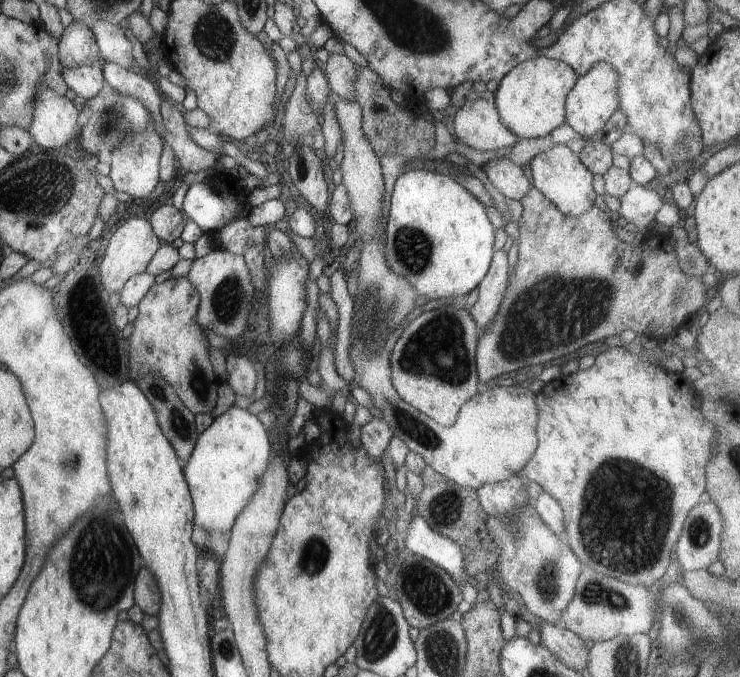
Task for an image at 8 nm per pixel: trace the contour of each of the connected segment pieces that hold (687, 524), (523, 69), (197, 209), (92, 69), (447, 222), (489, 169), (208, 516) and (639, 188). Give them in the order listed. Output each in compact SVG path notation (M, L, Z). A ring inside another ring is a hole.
M699 502L697 506L693 506L683 522L683 530L681 536L675 544L675 560L679 562L675 568L683 568L684 571L695 570L697 568L707 568L711 562L717 560L719 554L719 534L721 534L721 518L719 512L715 508L713 502Z
M533 57L517 63L499 80L494 105L501 124L519 139L547 136L554 128L565 124L564 100L577 80L574 68L563 61Z
M194 183L185 192L181 210L203 233L211 235L227 221L247 214L250 207L245 200L237 203L232 199L224 199L210 184Z
M79 65L72 69L62 68L62 77L69 89L84 100L93 98L105 86L97 65Z
M423 169L400 174L394 182L389 198L389 210L387 210L388 216L384 228L384 259L386 260L387 266L396 275L402 276L412 286L414 293L417 293L418 296L426 296L429 298L430 302L427 304L428 306L443 303L445 298L449 298L449 296L467 295L470 290L475 288L479 284L480 278L487 272L493 254L491 247L494 241L494 228L489 223L482 204L453 177Z
M509 159L488 160L482 169L504 198L519 200L531 186L528 173Z
M236 406L229 407L221 415L215 417L211 424L197 435L193 450L182 467L182 473L192 498L194 512L192 524L209 533L227 532L232 527L235 517L249 502L258 487L260 476L265 472L270 459L270 443L267 437L267 430L263 428L263 424L255 415Z
M632 184L619 198L617 212L626 222L631 222L641 230L654 220L655 212L663 203L662 197L657 192L645 188L644 185Z

